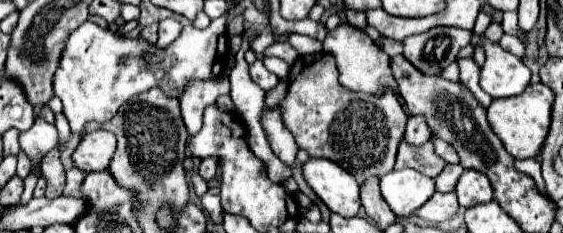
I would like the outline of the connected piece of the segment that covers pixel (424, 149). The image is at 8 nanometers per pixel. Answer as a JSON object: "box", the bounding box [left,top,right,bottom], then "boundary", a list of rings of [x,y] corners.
{"box":[396,142,444,178],"boundary":[[[400,142],[400,148],[398,148],[398,158],[396,158],[396,170],[402,170],[402,168],[412,168],[416,172],[422,172],[424,176],[430,176],[430,178],[436,178],[442,168],[444,168],[444,160],[434,152],[434,144],[432,142],[426,142],[426,146],[418,146],[418,148],[412,148],[412,146],[406,146],[404,142]]]}

